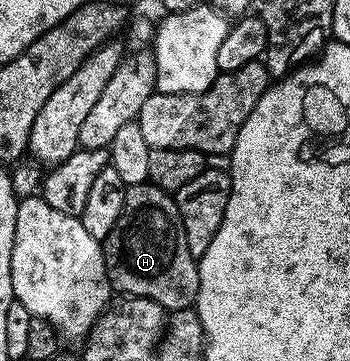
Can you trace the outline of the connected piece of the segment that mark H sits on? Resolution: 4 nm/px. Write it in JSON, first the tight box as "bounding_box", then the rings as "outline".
{"bounding_box":[102,184,200,310],"outline":[[[129,184],[124,190],[122,214],[102,241],[104,265],[109,285],[124,296],[141,296],[158,302],[165,310],[191,308],[195,305],[196,295],[200,289],[200,270],[197,257],[190,254],[186,246],[186,230],[182,230],[182,218],[178,214],[175,199],[153,184]]]}

